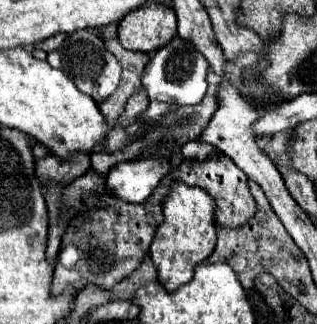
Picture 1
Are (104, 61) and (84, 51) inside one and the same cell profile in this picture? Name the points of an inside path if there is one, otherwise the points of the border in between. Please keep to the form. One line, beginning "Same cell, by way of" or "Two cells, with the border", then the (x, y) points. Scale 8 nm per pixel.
Same cell, by way of (93, 57)

